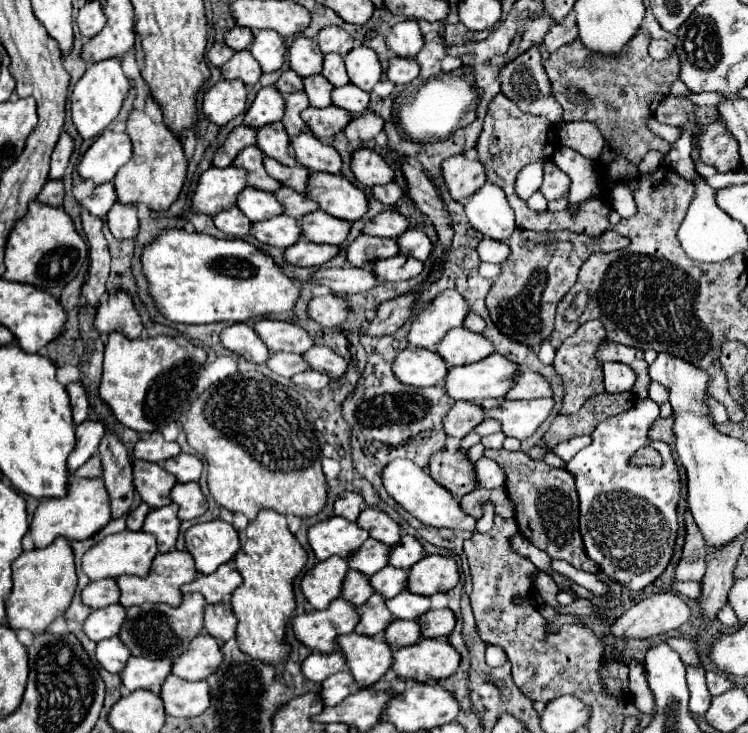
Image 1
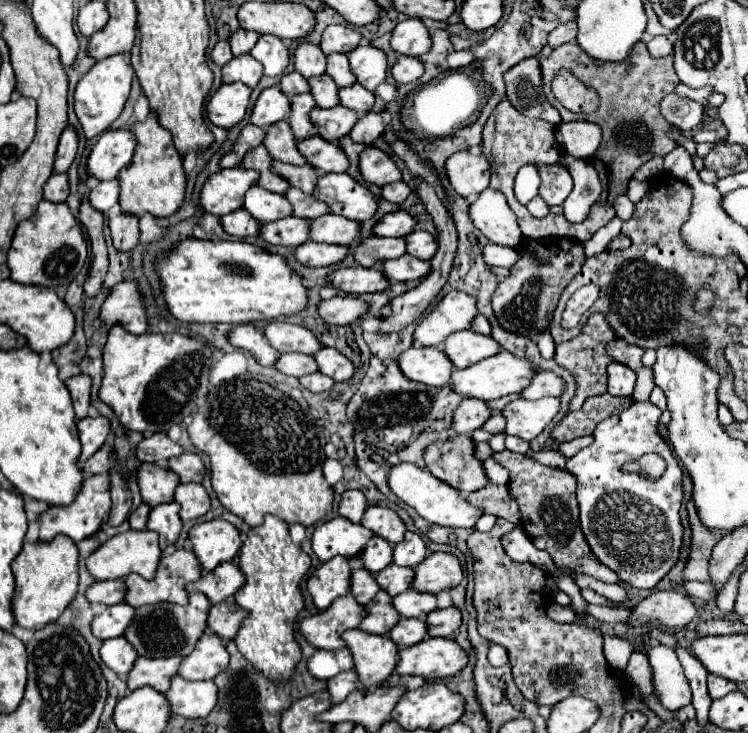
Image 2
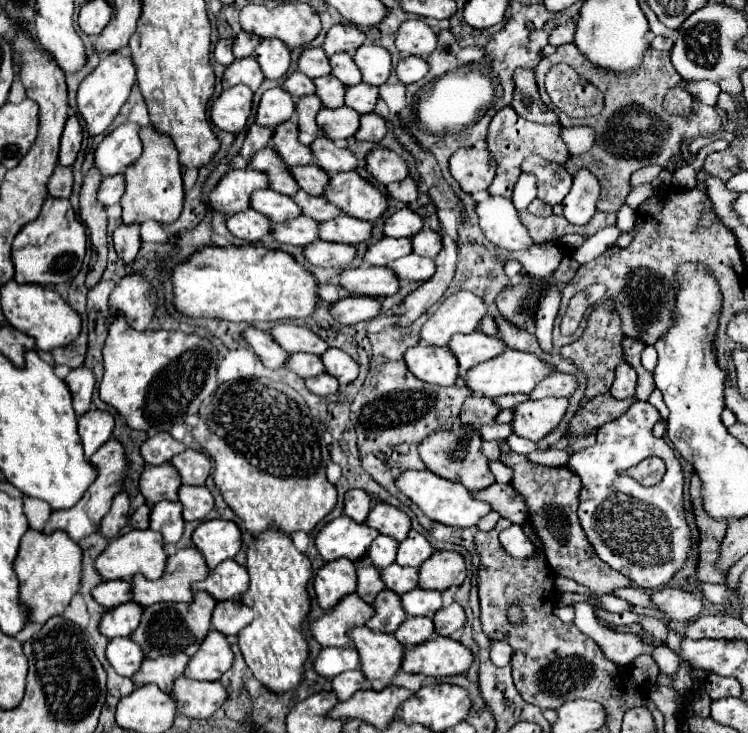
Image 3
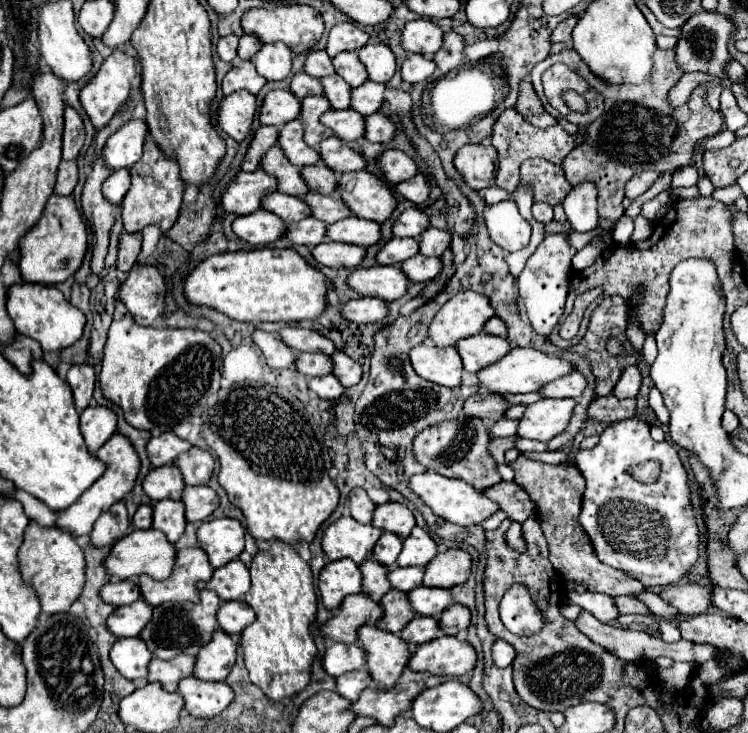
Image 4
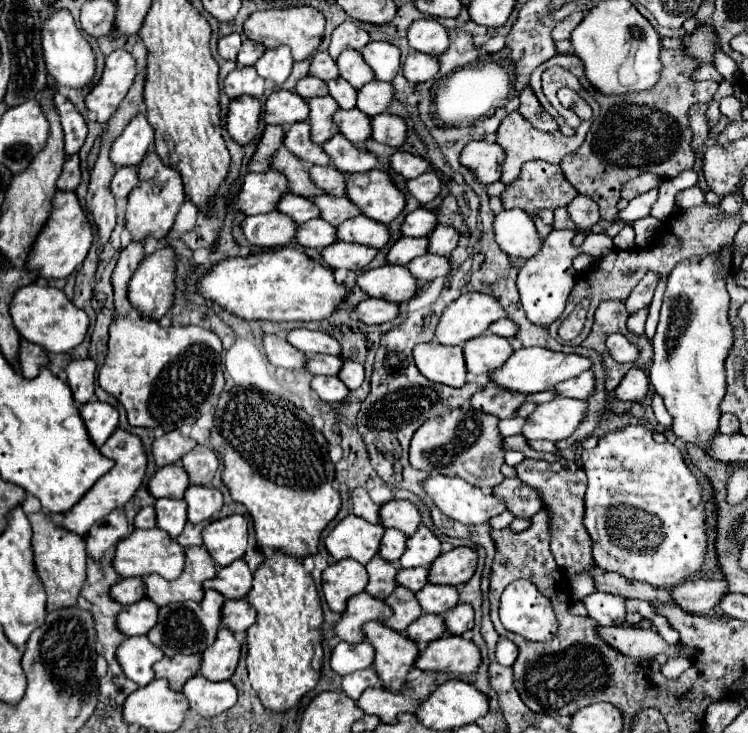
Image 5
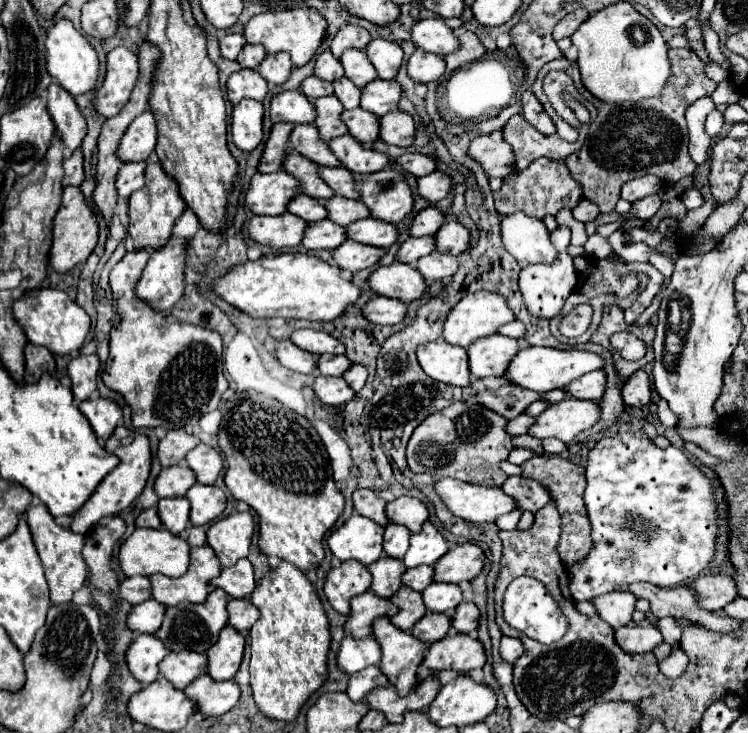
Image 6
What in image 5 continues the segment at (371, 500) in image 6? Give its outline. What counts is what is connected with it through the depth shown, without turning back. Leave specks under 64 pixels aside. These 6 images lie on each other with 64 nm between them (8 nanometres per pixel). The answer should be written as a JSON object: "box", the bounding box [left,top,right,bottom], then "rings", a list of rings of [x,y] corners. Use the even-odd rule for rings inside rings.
{"box":[350,488,380,524],"rings":[[[356,488],[350,494],[350,500],[352,500],[352,512],[356,516],[364,518],[370,524],[378,524],[378,510],[380,510],[380,506],[370,500],[370,496],[368,496],[368,492],[364,488]]]}

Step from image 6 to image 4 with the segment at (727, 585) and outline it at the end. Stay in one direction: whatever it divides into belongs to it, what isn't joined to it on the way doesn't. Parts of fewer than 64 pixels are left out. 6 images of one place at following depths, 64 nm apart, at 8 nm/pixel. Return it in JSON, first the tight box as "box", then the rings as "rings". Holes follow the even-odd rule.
{"box":[658,584,710,616],"rings":[[[680,584],[680,586],[668,586],[658,596],[674,606],[680,616],[698,616],[706,612],[706,606],[710,606],[710,584]]]}

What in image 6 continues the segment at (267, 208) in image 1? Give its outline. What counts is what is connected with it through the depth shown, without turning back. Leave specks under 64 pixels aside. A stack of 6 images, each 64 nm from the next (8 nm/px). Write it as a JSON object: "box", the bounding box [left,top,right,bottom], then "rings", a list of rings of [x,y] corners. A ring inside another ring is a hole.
{"box":[288,194,328,222],"rings":[[[298,194],[294,200],[288,202],[288,210],[306,220],[306,222],[316,222],[316,220],[324,220],[328,216],[326,208],[322,206],[322,202],[310,198],[310,196],[304,196],[304,194]]]}

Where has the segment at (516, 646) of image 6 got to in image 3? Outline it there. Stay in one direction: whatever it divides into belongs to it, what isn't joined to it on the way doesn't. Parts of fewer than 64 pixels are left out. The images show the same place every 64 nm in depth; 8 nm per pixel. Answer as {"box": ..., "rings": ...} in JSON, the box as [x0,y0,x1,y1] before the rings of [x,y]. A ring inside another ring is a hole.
{"box":[490,642,510,666],"rings":[[[492,642],[492,648],[490,648],[490,660],[492,660],[492,664],[496,664],[496,666],[506,666],[506,664],[510,664],[510,646],[508,644],[504,644],[504,642]]]}

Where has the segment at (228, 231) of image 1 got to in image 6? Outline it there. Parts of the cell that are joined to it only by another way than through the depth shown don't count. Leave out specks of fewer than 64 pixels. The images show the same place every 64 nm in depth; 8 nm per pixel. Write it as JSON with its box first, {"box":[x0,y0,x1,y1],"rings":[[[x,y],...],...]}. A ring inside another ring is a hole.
{"box":[248,212,306,248],"rings":[[[290,212],[280,216],[252,216],[248,234],[254,242],[270,248],[292,248],[302,242],[306,226],[304,220],[298,220]]]}

